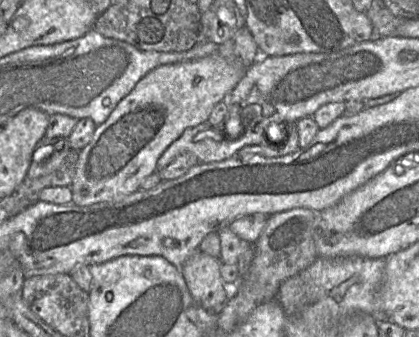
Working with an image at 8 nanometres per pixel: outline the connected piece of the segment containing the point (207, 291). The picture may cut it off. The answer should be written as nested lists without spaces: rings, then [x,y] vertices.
[[[197,249],[184,263],[182,274],[197,304],[217,312],[233,294],[221,275],[222,262]]]

